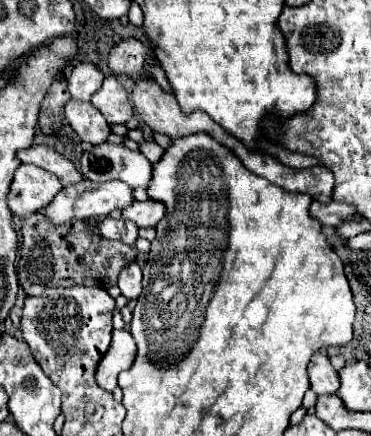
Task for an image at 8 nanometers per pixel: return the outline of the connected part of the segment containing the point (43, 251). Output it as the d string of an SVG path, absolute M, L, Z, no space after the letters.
M36 212L22 222L22 246L18 260L18 280L28 296L40 296L44 288L70 288L76 284L82 286L100 286L108 290L118 282L120 270L128 262L136 260L134 246L124 242L112 242L102 236L96 236L90 226L82 220L72 220L70 224L54 228L46 218Z

